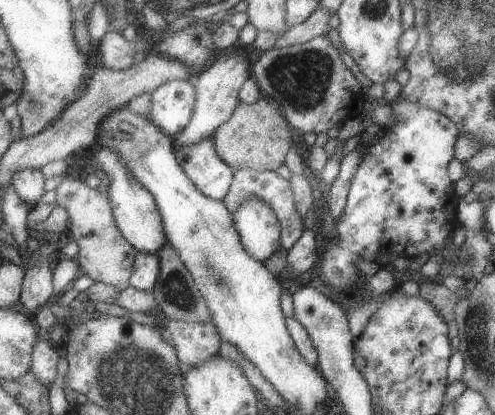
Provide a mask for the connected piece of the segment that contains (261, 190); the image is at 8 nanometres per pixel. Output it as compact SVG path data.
M254 168L235 169L230 189L223 199L228 211L234 213L244 201L248 201L248 199L252 199L252 197L264 199L264 201L274 209L274 213L276 213L281 223L281 247L289 250L305 230L302 217L300 217L300 213L298 213L298 209L296 209L296 203L294 203L294 193L292 193L290 181L278 175L276 171L256 171Z

